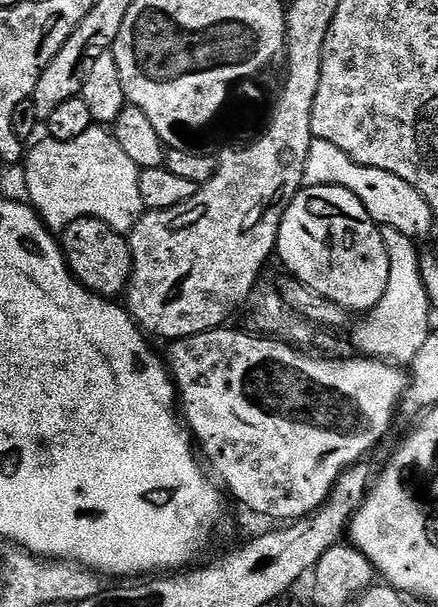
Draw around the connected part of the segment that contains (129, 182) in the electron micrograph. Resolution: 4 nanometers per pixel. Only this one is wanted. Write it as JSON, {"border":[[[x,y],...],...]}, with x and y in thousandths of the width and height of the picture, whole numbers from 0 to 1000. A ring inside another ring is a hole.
{"border":[[[215,209],[205,216],[194,216],[189,222],[178,222],[178,229],[98,231],[87,234],[75,245],[71,241],[62,247],[50,280],[55,278],[55,305],[64,310],[62,329],[73,343],[100,359],[100,369],[121,381],[144,381],[160,367],[178,361],[221,357],[240,364],[260,381],[285,387],[299,386],[331,349],[324,315],[315,308],[320,280],[301,267],[297,255],[288,255],[288,249],[269,242],[263,224],[244,211]]]}

